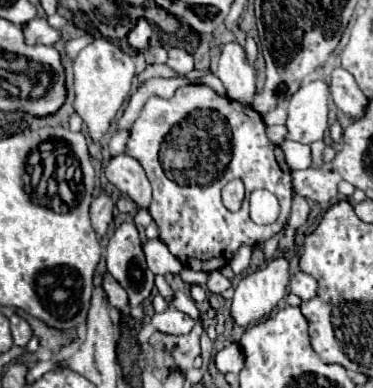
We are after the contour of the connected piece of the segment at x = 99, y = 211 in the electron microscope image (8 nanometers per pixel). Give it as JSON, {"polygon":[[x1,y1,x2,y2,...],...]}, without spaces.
{"polygon":[[109,195,95,197,91,203,91,209,89,209,89,215,91,215,91,225,93,225,95,233,99,237,103,237,109,229,109,223,113,221,113,199]]}

